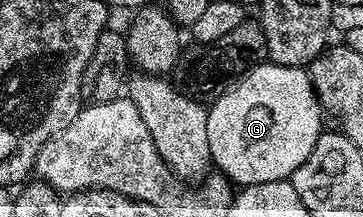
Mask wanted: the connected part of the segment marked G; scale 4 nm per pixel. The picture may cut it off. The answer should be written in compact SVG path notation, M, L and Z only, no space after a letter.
M257 63L222 96L211 102L206 119L206 139L210 143L212 165L220 168L217 170L236 187L287 181L298 167L302 167L302 163L306 163L310 151L314 151L314 143L318 143L325 128L324 121L326 117L320 100L316 98L312 80L303 68Z

